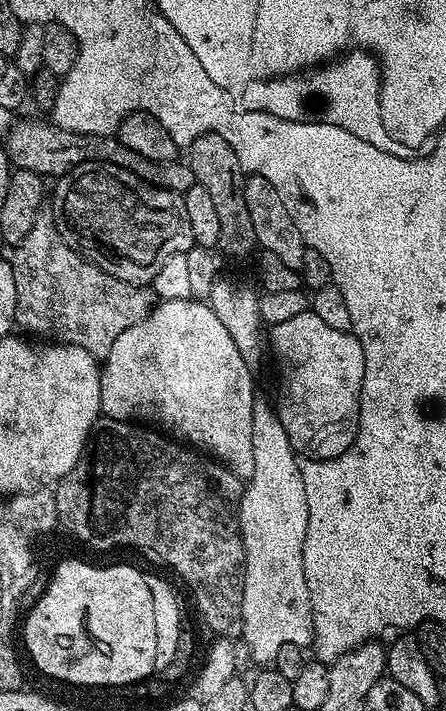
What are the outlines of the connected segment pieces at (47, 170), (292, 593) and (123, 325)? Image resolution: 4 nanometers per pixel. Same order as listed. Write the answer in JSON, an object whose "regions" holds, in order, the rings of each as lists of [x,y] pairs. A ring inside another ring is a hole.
{"regions":[[[[17,119],[8,129],[3,137],[5,140],[2,151],[7,154],[8,163],[13,169],[30,170],[45,178],[59,178],[66,175],[71,168],[77,168],[83,164],[113,164],[132,169],[138,178],[162,190],[182,194],[196,184],[194,170],[190,170],[187,162],[181,162],[179,159],[150,162],[134,154],[134,150],[122,146],[122,142],[115,135],[78,134],[70,130],[62,130],[47,119],[44,120]]],[[[256,398],[252,406],[252,437],[254,438],[254,474],[243,485],[240,498],[240,537],[244,543],[244,589],[242,590],[242,622],[244,623],[244,634],[242,643],[248,647],[248,652],[252,655],[252,660],[256,666],[268,666],[273,663],[282,650],[282,646],[293,644],[302,649],[307,649],[313,643],[312,639],[312,607],[310,606],[310,594],[306,586],[306,574],[302,566],[302,546],[306,538],[306,522],[308,521],[308,495],[302,486],[302,474],[300,473],[300,460],[292,451],[288,435],[282,425],[280,425],[277,413],[262,398]]],[[[36,219],[24,241],[15,245],[13,252],[16,253],[11,253],[10,256],[16,291],[15,327],[25,328],[26,331],[41,336],[41,341],[82,346],[82,350],[91,356],[103,358],[107,356],[110,346],[114,346],[122,330],[130,330],[130,326],[146,319],[154,307],[153,293],[139,283],[119,280],[118,277],[103,272],[99,263],[91,264],[65,237],[65,241],[60,237],[59,230],[50,221],[44,219]]]]}

